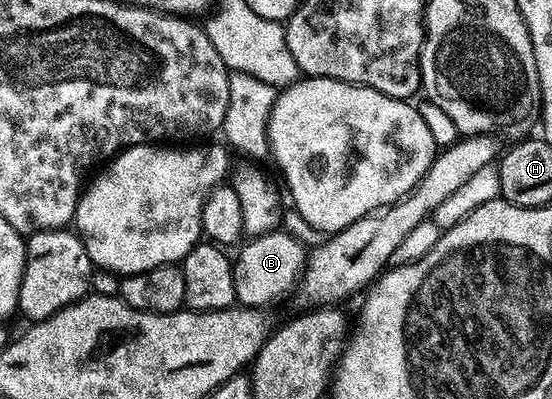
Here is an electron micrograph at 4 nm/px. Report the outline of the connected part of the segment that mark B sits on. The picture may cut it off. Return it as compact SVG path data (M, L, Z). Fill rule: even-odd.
M283 230L265 232L262 236L247 239L246 245L233 257L234 298L242 306L266 306L276 296L282 295L299 279L306 263L307 249L294 236Z

